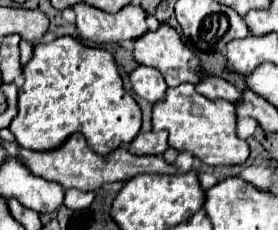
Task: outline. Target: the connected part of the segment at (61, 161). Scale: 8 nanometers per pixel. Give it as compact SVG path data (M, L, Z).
M72 133L64 145L60 145L58 149L50 149L48 153L36 153L30 149L20 147L20 161L36 175L50 179L50 181L58 181L64 189L80 189L80 191L96 191L100 189L104 183L114 183L114 181L128 181L140 173L176 173L176 167L166 163L162 155L146 155L146 157L136 157L132 155L128 149L120 147L116 151L112 151L110 155L102 157L98 153L94 153L88 145L82 133Z

